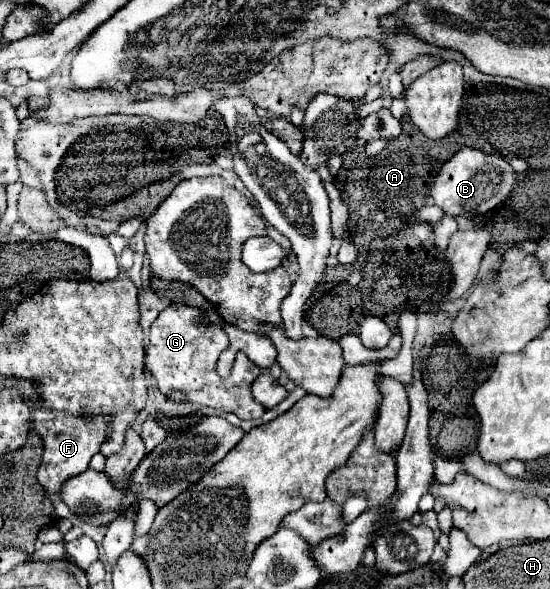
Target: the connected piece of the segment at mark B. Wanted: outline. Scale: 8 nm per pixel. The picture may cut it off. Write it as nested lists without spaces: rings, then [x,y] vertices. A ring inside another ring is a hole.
[[[461,148],[443,164],[429,194],[433,202],[439,208],[443,208],[445,214],[471,218],[501,206],[511,196],[517,182],[519,182],[519,174],[505,158],[497,154],[479,152],[477,148]]]

